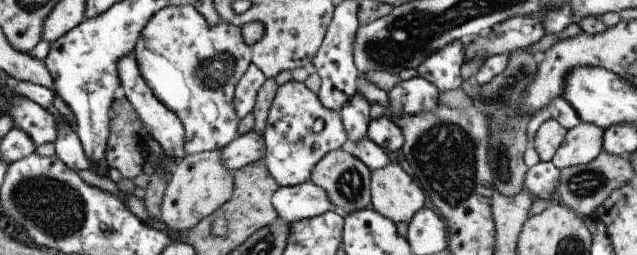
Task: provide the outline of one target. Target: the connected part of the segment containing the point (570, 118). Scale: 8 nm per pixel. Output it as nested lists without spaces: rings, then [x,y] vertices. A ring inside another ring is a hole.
[[[562,96],[557,97],[531,116],[526,128],[527,137],[529,138],[528,147],[533,147],[535,134],[542,122],[550,119],[557,120],[567,130],[574,129],[582,122],[575,109]]]

